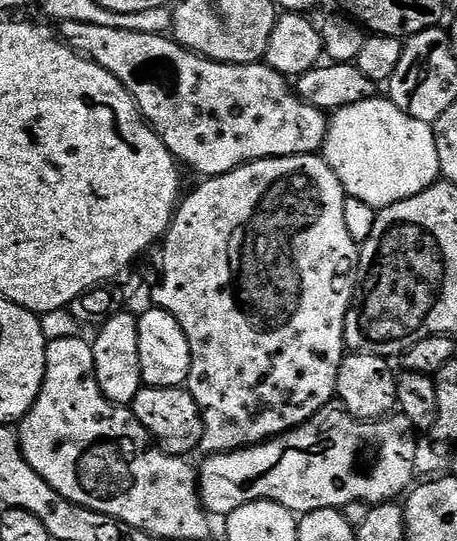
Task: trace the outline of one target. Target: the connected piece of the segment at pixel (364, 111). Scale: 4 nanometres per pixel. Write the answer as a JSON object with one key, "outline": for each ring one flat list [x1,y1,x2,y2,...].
{"outline":[[383,97,362,100,335,111,328,124,328,139,322,147,322,157,338,176,345,195,377,208,392,206,396,202,418,196,426,188,435,186,441,177,435,129,427,122,414,120,387,97]]}

